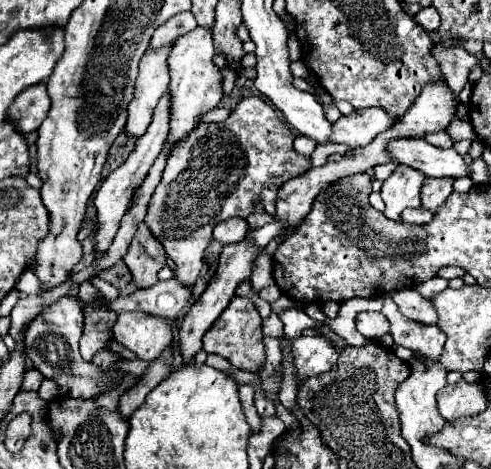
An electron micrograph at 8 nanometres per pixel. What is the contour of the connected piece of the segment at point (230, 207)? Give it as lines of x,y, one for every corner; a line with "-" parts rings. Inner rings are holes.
251,96
251,98
243,98
237,104
237,108
229,114
229,118
221,122
221,132
219,132
219,124
199,124
197,130
193,130
187,138
183,138
177,144
177,148
171,152
167,160
161,182
153,192
145,216
145,222
149,224
153,236
163,244
167,256
177,266
175,278
181,278
181,282
189,282
189,286
195,284
199,270
203,266
205,248
209,246
213,228
219,222
235,216
247,218
253,212
255,202
263,204
265,212
269,214
275,212
275,196
281,184
311,168
311,160
293,150
293,140
295,134
279,118
275,108
269,106
259,96

